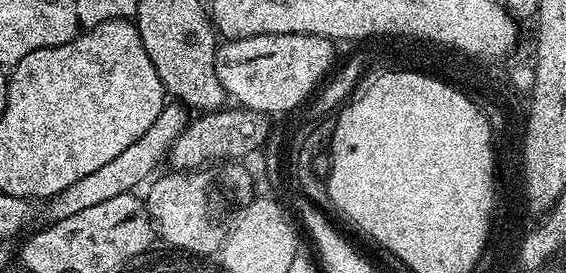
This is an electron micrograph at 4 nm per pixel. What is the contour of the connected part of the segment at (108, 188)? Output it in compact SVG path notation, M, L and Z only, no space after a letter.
M169 102L164 105L161 115L153 122L153 126L141 136L139 141L125 148L116 159L111 160L104 167L97 168L95 172L89 172L82 180L77 180L69 188L65 188L61 193L54 196L47 203L47 220L52 223L63 220L74 213L81 212L82 209L93 208L96 204L101 204L104 200L111 200L114 196L132 193L168 155L172 143L186 129L189 123L189 112L182 103Z

